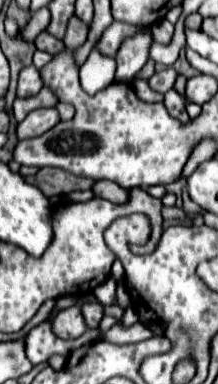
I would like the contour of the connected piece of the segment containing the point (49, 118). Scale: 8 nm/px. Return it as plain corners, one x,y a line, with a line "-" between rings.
41,108
41,110
33,110
23,122
19,122
17,126
17,138
35,138
39,134
45,134
47,130
51,130
55,124
59,124
59,112
57,108

